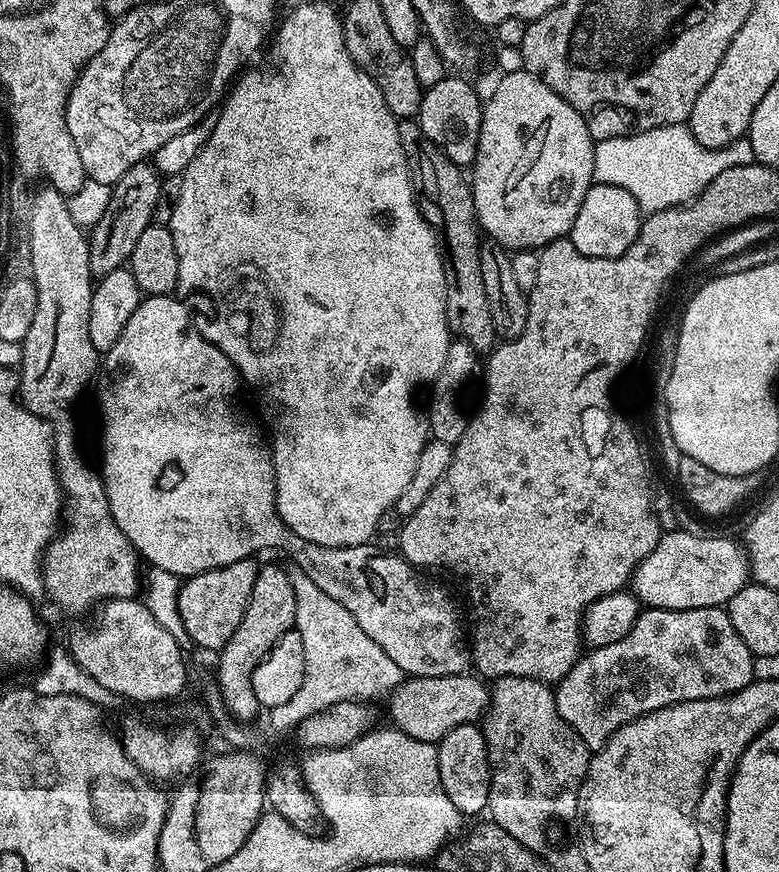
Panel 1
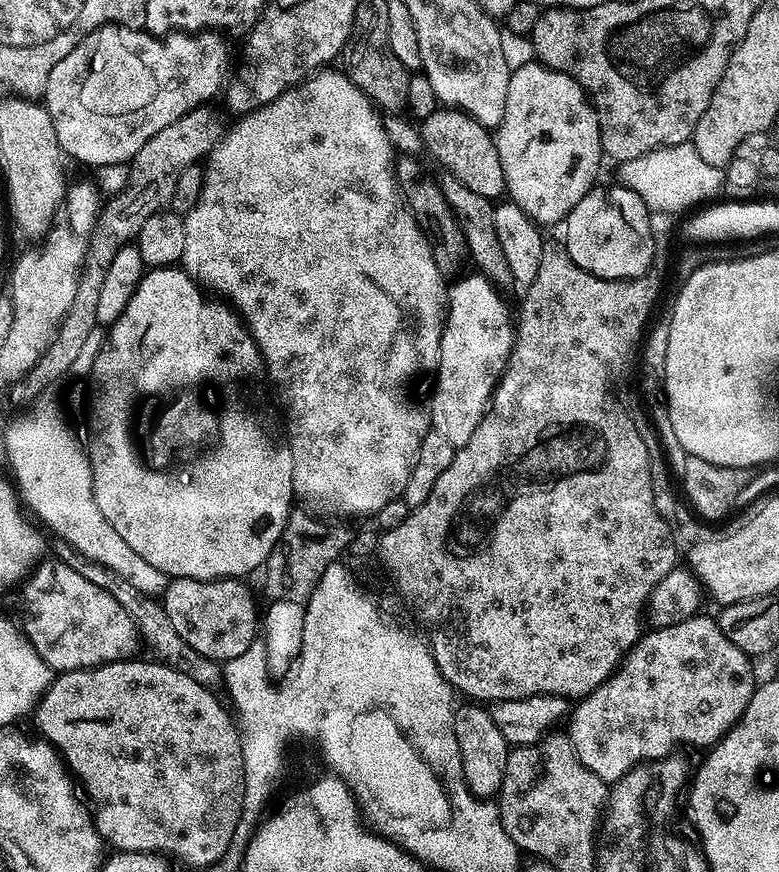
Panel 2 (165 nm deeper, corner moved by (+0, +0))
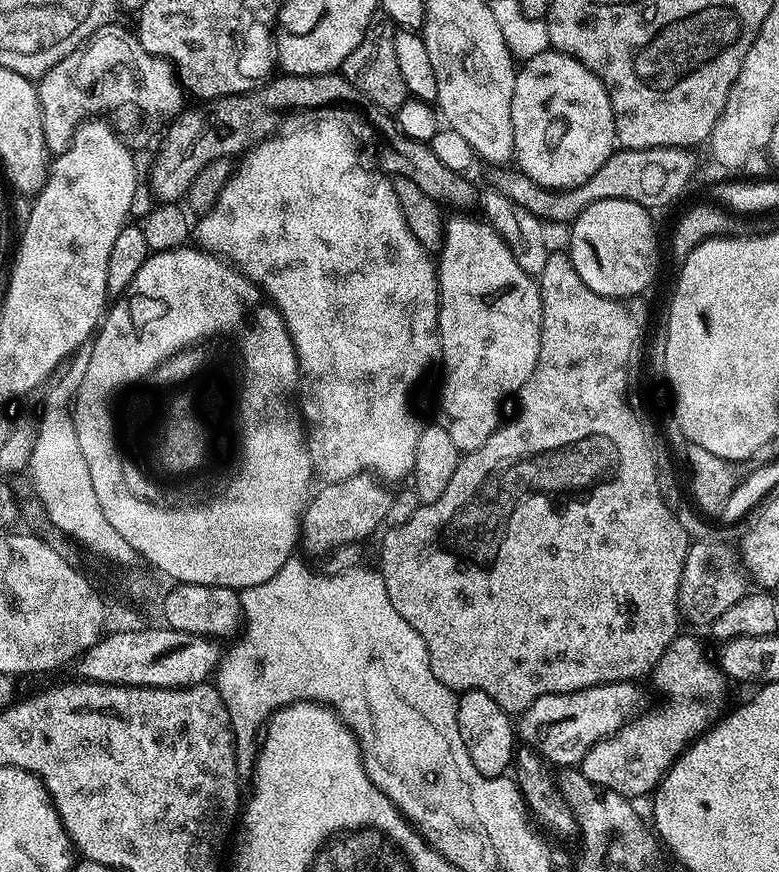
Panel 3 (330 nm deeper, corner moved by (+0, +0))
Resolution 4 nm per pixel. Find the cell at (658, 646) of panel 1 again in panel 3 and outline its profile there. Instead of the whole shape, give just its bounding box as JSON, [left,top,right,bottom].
[578,634,726,798]

